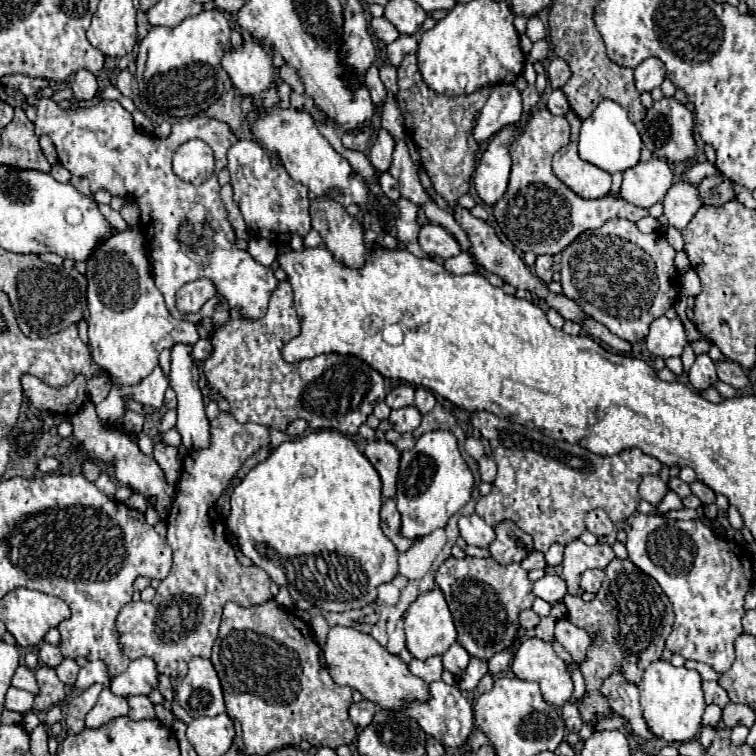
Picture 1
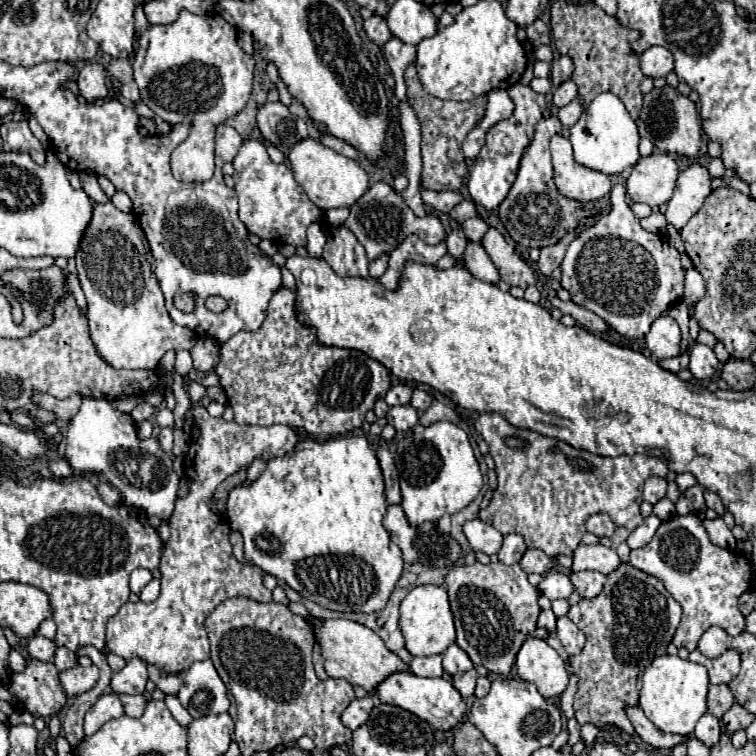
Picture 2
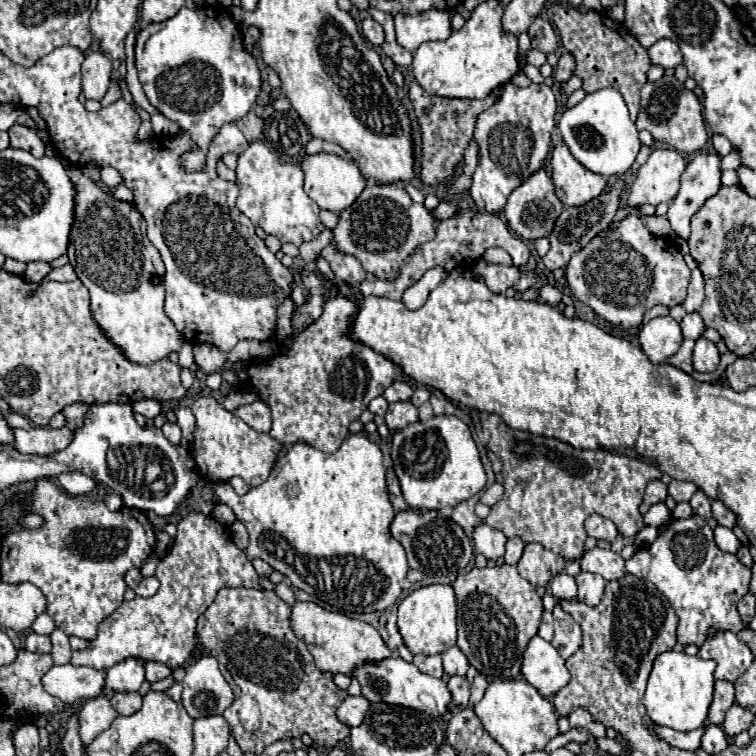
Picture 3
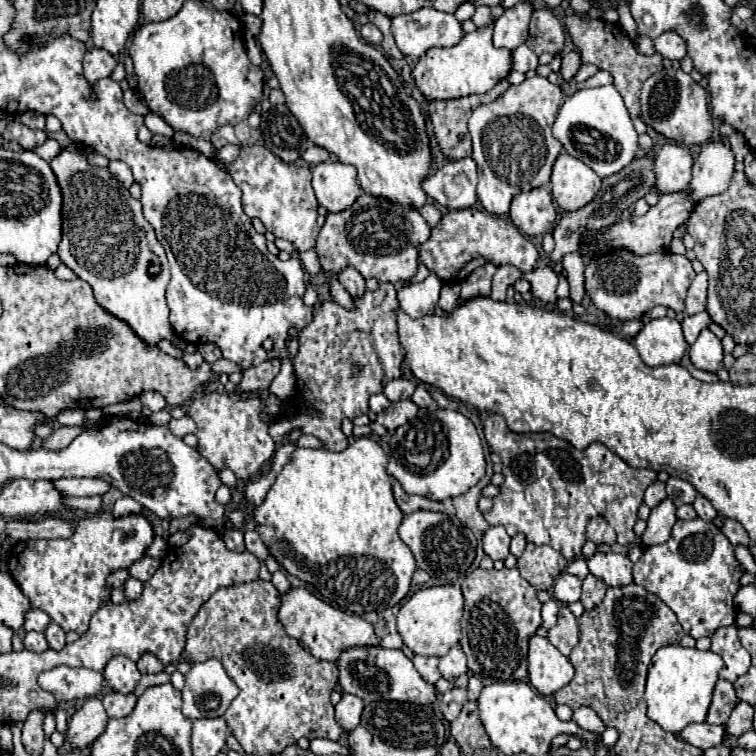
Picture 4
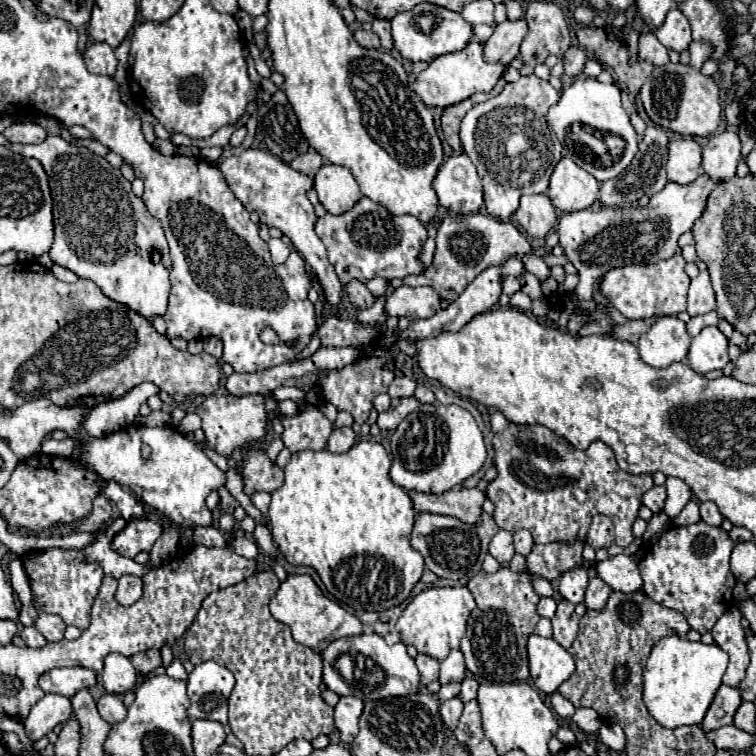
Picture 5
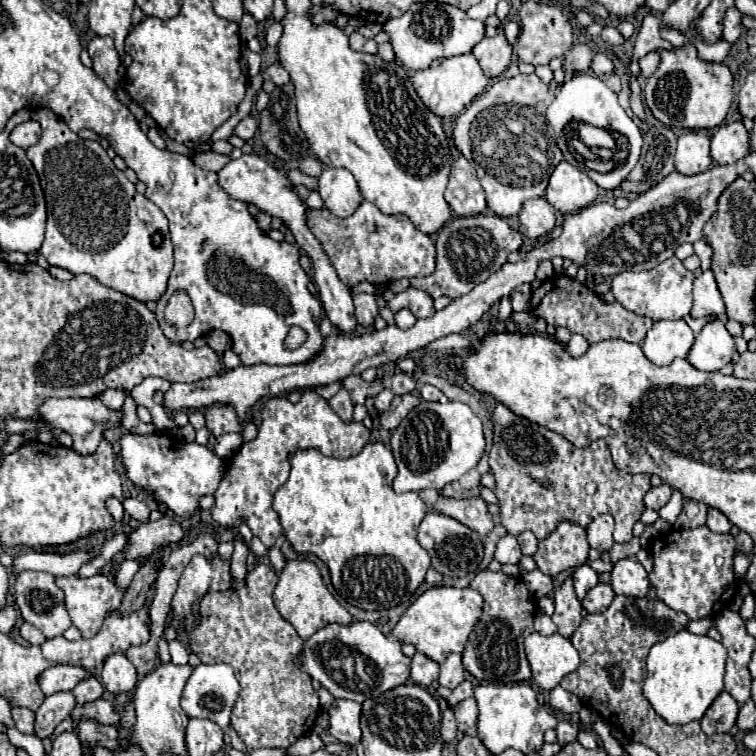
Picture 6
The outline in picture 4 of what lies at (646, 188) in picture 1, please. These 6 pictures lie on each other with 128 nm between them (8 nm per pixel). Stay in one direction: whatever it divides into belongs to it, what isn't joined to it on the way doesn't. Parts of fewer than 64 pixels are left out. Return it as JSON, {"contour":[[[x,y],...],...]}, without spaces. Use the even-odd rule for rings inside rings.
{"contour":[[[664,144],[656,156],[656,192],[682,192],[692,180],[694,156],[688,148],[678,144]],[[580,252],[566,254],[562,258],[562,266],[566,270],[566,278],[570,282],[570,300],[572,302],[582,302],[584,300],[584,268],[586,260],[580,256]]]}

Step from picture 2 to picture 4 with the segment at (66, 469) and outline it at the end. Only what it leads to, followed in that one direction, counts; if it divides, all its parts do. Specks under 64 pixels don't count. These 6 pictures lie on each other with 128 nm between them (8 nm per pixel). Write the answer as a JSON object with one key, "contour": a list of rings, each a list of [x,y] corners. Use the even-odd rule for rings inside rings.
{"contour":[[[60,478],[54,484],[66,496],[104,496],[112,488],[110,482],[100,478]]]}

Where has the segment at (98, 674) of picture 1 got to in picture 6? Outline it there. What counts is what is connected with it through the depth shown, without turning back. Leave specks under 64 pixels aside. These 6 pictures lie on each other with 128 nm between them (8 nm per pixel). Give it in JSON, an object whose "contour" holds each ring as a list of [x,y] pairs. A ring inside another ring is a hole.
{"contour":[[[54,666],[40,674],[38,684],[40,684],[42,692],[46,696],[50,696],[56,692],[72,690],[80,680],[84,680],[84,676],[88,676],[88,672],[80,666]]]}

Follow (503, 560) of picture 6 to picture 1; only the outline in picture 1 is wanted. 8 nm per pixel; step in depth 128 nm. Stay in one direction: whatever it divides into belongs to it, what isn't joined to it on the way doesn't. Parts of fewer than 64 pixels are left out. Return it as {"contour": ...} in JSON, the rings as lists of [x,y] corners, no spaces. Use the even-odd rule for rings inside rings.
{"contour":[[[478,514],[462,516],[458,524],[460,524],[460,536],[462,536],[470,546],[488,548],[488,546],[494,542],[494,538],[496,538],[494,528],[488,526]]]}

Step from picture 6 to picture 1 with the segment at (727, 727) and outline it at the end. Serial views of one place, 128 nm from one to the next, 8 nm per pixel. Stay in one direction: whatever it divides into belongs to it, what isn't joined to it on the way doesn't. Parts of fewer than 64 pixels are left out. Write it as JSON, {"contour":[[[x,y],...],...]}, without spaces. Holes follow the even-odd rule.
{"contour":[[[704,682],[702,688],[704,688],[706,704],[716,704],[720,708],[724,708],[726,704],[730,704],[730,698],[728,698],[726,690],[718,682]]]}

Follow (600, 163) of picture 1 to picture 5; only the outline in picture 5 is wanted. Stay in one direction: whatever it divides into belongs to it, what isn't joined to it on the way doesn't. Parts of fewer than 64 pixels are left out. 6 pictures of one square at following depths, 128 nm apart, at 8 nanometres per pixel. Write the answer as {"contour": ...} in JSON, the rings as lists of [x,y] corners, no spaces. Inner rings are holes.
{"contour":[[[578,78],[578,80],[574,80],[574,82],[562,92],[560,100],[558,100],[554,106],[550,106],[550,110],[548,110],[548,114],[546,114],[546,120],[548,120],[548,124],[552,126],[552,130],[556,132],[560,144],[564,146],[564,156],[572,158],[578,166],[582,166],[586,172],[590,172],[590,174],[592,174],[596,180],[600,180],[600,182],[616,178],[616,176],[632,162],[634,154],[638,152],[636,132],[634,132],[634,126],[630,124],[628,114],[624,112],[622,104],[620,104],[620,90],[618,90],[616,84],[602,84],[602,82],[598,82],[596,78]],[[574,124],[590,126],[592,130],[598,130],[600,134],[608,134],[608,132],[610,132],[610,134],[614,134],[614,136],[620,136],[620,138],[626,142],[624,156],[622,156],[616,164],[612,164],[612,166],[598,166],[598,168],[592,166],[592,162],[586,162],[586,160],[580,158],[576,152],[572,152],[570,148],[566,148],[566,142],[564,142],[564,140],[566,140],[568,130],[570,130]]]}

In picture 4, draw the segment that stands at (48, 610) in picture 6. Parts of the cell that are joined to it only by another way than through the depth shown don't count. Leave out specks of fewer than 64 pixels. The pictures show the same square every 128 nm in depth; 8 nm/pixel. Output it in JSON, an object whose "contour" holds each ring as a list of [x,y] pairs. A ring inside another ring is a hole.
{"contour":[[[50,622],[50,624],[48,624],[48,628],[44,630],[44,636],[46,636],[50,648],[54,648],[54,650],[64,648],[64,644],[66,644],[66,640],[64,640],[66,634],[64,634],[64,630],[62,630],[56,622]]]}

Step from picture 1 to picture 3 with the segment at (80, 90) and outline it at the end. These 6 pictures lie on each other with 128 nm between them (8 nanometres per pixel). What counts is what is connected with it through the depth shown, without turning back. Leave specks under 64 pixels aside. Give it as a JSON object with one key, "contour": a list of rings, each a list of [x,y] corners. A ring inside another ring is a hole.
{"contour":[[[88,52],[82,62],[82,92],[86,98],[102,100],[112,78],[112,60],[102,52]]]}

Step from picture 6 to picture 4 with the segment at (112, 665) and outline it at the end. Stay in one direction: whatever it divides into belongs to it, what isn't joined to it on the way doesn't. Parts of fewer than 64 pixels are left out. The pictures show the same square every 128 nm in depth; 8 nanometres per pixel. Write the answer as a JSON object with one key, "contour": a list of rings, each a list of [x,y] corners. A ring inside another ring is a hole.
{"contour":[[[114,656],[104,668],[104,680],[106,684],[120,694],[130,694],[134,686],[140,680],[140,672],[136,668],[136,662],[132,662],[126,656]]]}

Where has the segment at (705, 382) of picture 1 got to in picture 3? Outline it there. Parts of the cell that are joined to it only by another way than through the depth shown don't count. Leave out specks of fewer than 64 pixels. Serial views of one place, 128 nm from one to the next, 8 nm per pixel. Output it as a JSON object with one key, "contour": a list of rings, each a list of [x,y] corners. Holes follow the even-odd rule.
{"contour":[[[698,338],[692,360],[694,360],[696,372],[714,372],[720,364],[720,352],[714,342],[710,342],[706,338]]]}

